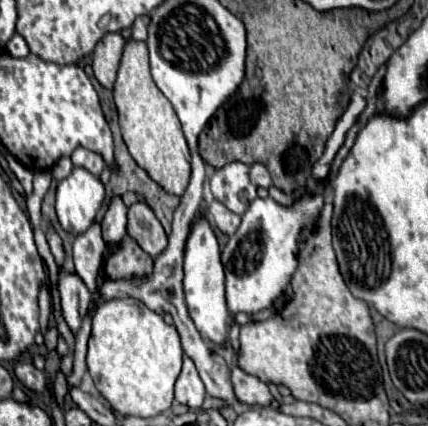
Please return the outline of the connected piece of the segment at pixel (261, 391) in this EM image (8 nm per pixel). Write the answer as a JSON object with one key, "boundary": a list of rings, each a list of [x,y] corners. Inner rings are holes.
{"boundary":[[[241,367],[231,369],[231,383],[233,383],[233,391],[235,391],[237,399],[241,399],[241,403],[259,405],[259,407],[271,405],[273,395],[271,395],[267,383],[245,373]]]}

